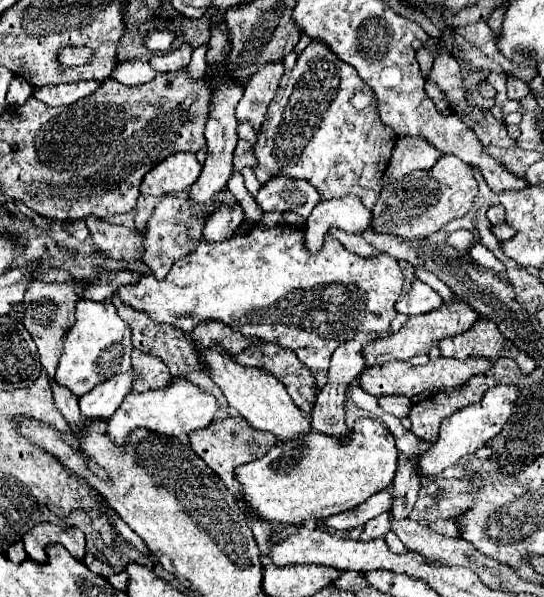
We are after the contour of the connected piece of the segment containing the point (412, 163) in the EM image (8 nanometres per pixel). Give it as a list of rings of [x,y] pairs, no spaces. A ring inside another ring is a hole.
[[[401,137],[395,143],[393,157],[389,161],[389,167],[385,171],[383,187],[387,187],[389,181],[397,181],[411,171],[433,167],[439,159],[439,151],[433,149],[425,139],[421,137]]]

